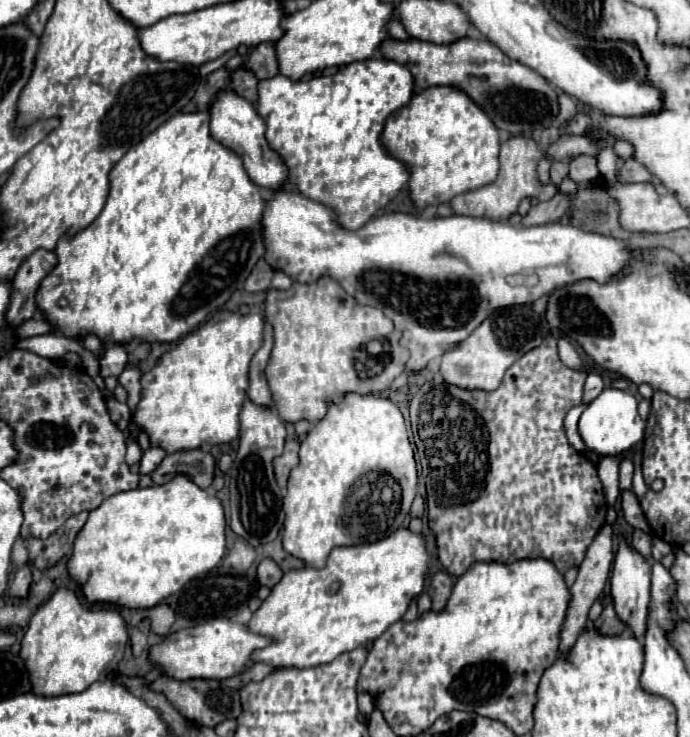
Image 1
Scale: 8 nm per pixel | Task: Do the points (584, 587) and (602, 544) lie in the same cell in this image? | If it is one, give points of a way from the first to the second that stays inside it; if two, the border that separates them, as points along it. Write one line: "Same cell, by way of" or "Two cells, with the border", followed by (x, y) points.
Same cell, by way of (600, 570)

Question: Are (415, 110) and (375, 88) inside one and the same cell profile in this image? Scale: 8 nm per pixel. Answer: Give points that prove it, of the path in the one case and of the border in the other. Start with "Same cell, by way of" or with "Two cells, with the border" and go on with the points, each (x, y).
Two cells, with the border (381, 137), (385, 120), (393, 112), (404, 108), (414, 96), (416, 90)

